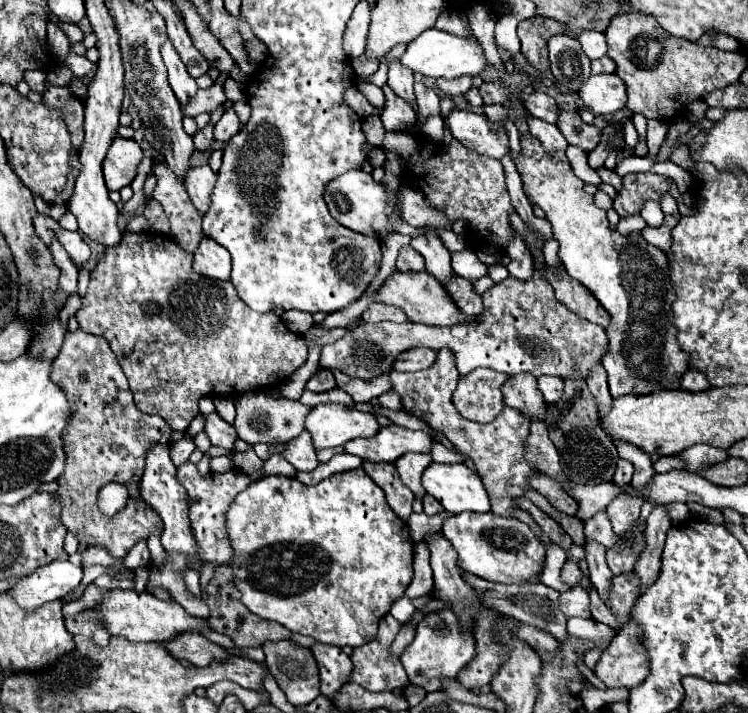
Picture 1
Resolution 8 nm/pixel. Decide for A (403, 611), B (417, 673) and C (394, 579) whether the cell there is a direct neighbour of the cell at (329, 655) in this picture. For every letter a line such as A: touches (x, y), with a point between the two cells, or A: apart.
A: apart
B: apart
C: touches (329, 644)

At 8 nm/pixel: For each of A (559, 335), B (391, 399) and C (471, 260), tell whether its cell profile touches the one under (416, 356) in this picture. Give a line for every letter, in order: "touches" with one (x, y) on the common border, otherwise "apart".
A: touches (412, 348)
B: apart
C: apart

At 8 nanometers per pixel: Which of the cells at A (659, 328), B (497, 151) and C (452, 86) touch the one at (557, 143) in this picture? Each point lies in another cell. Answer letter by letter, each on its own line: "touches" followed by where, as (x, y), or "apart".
A: touches (543, 145)
B: apart
C: apart

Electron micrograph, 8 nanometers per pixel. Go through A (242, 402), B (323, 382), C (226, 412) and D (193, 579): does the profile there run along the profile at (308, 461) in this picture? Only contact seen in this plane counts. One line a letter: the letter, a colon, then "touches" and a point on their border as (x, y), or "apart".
A: touches (295, 436)
B: apart
C: apart
D: apart

